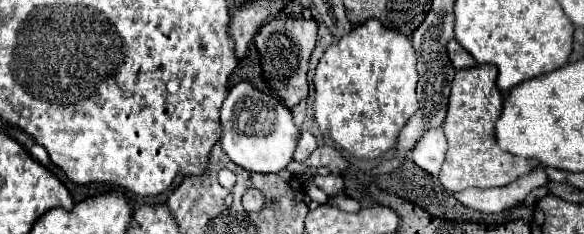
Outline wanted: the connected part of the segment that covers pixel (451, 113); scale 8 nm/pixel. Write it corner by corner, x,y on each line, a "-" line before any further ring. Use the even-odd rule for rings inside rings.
475,65
471,69
461,69
455,73
447,117
443,123
445,137
449,141
449,151
439,173
441,185
451,193
459,193
471,187
477,189
505,187
519,179
521,175
531,173
535,169
533,161
505,153
495,143
495,121
503,109
503,95
497,89
495,79
497,79
495,65

